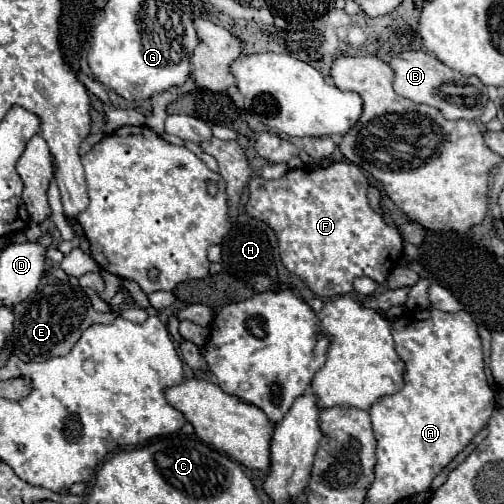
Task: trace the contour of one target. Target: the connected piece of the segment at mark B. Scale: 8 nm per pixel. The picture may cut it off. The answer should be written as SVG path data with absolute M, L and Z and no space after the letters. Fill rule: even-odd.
M403 51L391 59L391 67L395 69L395 93L401 97L407 97L415 103L427 103L437 107L447 119L467 119L475 121L485 111L485 105L489 101L487 87L477 77L465 77L443 65L437 57L425 53L425 51Z

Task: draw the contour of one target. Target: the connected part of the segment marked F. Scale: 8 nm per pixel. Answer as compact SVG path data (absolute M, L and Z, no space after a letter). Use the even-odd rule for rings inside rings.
M333 163L329 167L319 167L315 171L293 169L285 177L273 181L255 175L249 181L247 213L255 219L265 221L277 233L281 261L291 273L301 277L315 295L345 295L353 291L353 279L361 275L367 275L377 283L385 283L387 271L395 267L403 251L403 237L399 229L389 225L379 213L375 213L369 207L367 189L367 175L353 163Z

